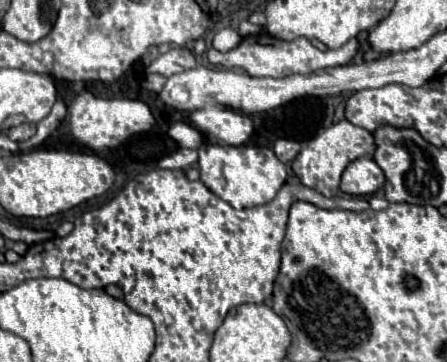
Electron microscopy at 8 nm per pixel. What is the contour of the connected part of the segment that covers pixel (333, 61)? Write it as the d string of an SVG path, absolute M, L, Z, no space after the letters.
M264 37L264 45L252 41L252 39L242 39L242 43L228 51L228 53L220 53L216 49L208 51L208 61L212 65L220 65L226 69L238 67L244 69L248 75L252 77L286 77L286 75L294 75L294 73L314 73L320 67L330 67L330 65L346 65L352 61L352 57L358 51L358 41L350 39L346 45L338 47L338 49L316 49L308 39L298 37L294 41L282 41L282 39L272 39L272 37Z

